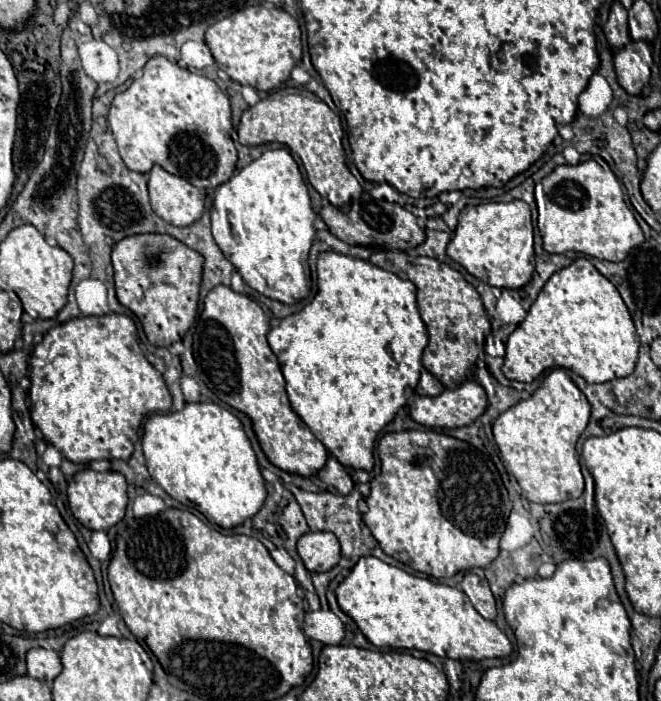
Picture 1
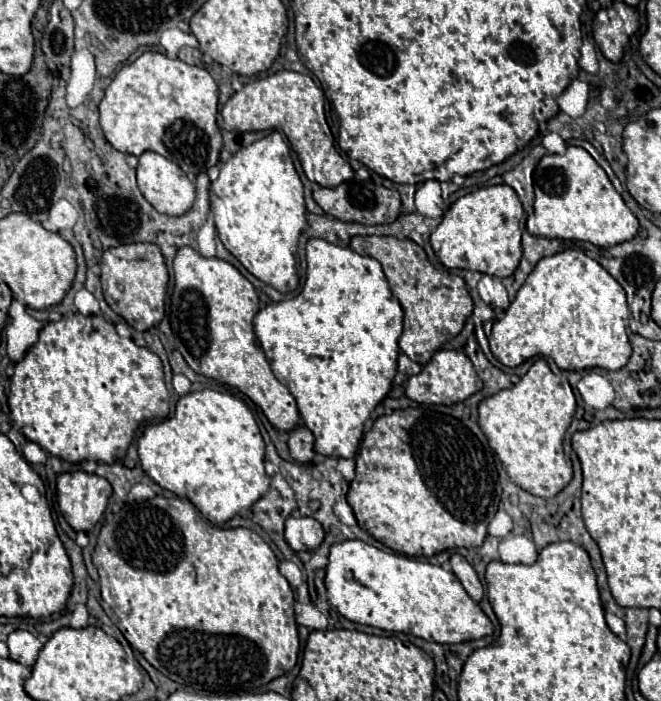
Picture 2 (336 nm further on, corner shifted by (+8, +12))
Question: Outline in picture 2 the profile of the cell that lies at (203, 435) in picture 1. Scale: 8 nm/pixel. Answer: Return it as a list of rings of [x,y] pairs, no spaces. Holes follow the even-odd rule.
[[[200,390],[182,396],[176,404],[174,416],[144,430],[142,438],[138,440],[137,451],[144,472],[158,486],[174,492],[180,498],[188,498],[212,524],[228,522],[238,510],[250,508],[256,500],[260,500],[260,496],[268,492],[270,478],[264,472],[262,434],[250,408],[230,394],[220,394],[216,390]]]

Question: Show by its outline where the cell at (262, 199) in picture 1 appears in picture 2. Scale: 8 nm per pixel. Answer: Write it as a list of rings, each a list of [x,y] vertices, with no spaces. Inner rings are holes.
[[[272,131],[262,140],[238,150],[226,164],[220,166],[220,174],[210,186],[210,206],[222,244],[250,274],[270,284],[278,292],[294,292],[298,288],[296,250],[300,232],[307,225],[307,210],[304,206],[303,184],[294,168],[288,143],[279,131]]]

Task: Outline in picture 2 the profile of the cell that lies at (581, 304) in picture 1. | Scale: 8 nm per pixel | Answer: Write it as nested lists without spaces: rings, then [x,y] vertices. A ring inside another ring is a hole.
[[[564,250],[554,256],[542,258],[536,264],[536,268],[518,290],[514,302],[508,306],[504,318],[494,324],[488,340],[492,354],[504,366],[518,366],[532,356],[544,356],[552,358],[562,370],[584,370],[594,366],[606,370],[620,370],[632,354],[628,342],[628,322],[630,310],[624,288],[584,252]]]

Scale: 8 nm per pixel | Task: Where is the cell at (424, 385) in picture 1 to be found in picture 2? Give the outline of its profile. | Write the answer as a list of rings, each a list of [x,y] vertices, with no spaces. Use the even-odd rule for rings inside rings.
[[[400,354],[400,356],[398,356],[398,372],[396,372],[394,382],[396,382],[396,384],[404,384],[410,376],[414,376],[414,374],[420,372],[420,370],[422,370],[420,364],[416,364],[416,362],[412,362],[408,356]]]

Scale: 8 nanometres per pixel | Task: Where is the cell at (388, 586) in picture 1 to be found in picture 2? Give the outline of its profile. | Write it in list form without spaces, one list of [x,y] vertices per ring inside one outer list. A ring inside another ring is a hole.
[[[344,540],[330,548],[328,566],[326,566],[326,590],[328,602],[348,620],[358,624],[376,626],[388,632],[412,634],[424,640],[432,640],[438,644],[458,644],[466,640],[476,640],[492,634],[494,626],[488,616],[480,610],[478,602],[474,602],[468,592],[462,588],[460,580],[442,566],[434,566],[430,562],[420,562],[416,558],[408,558],[402,554],[384,552],[376,546],[370,546],[362,540]]]

